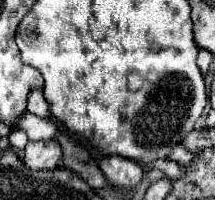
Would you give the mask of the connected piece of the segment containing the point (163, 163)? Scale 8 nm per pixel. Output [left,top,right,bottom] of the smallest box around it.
[140,159,185,180]

